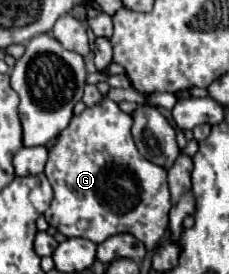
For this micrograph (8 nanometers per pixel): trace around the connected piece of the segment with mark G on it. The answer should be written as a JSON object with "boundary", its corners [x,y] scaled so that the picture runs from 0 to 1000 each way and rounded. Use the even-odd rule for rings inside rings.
{"boundary":[[[454,358],[323,423],[297,467],[253,489],[192,620],[236,686],[236,730],[192,788],[262,854],[297,869],[349,861],[437,891],[472,861],[568,847],[646,912],[699,891],[742,774],[734,635],[611,569],[568,467],[576,423],[541,416],[507,372]],[[358,803],[393,803],[384,839],[341,839],[341,810]]]}

